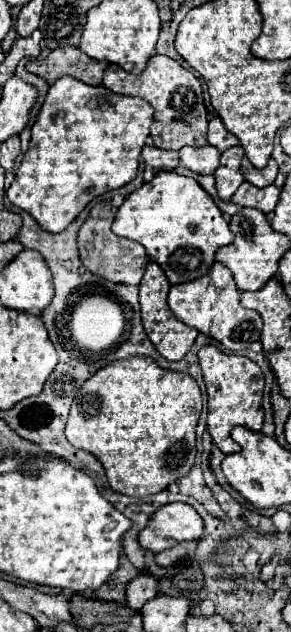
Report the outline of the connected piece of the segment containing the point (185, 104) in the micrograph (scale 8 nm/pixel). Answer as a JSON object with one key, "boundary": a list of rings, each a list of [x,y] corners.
{"boundary":[[[154,54],[148,60],[146,70],[140,76],[132,76],[116,64],[110,64],[104,72],[104,86],[116,94],[144,98],[154,108],[152,140],[162,150],[180,150],[184,146],[204,146],[208,130],[208,112],[204,106],[202,84],[192,70],[182,68],[176,60],[168,56]]]}

